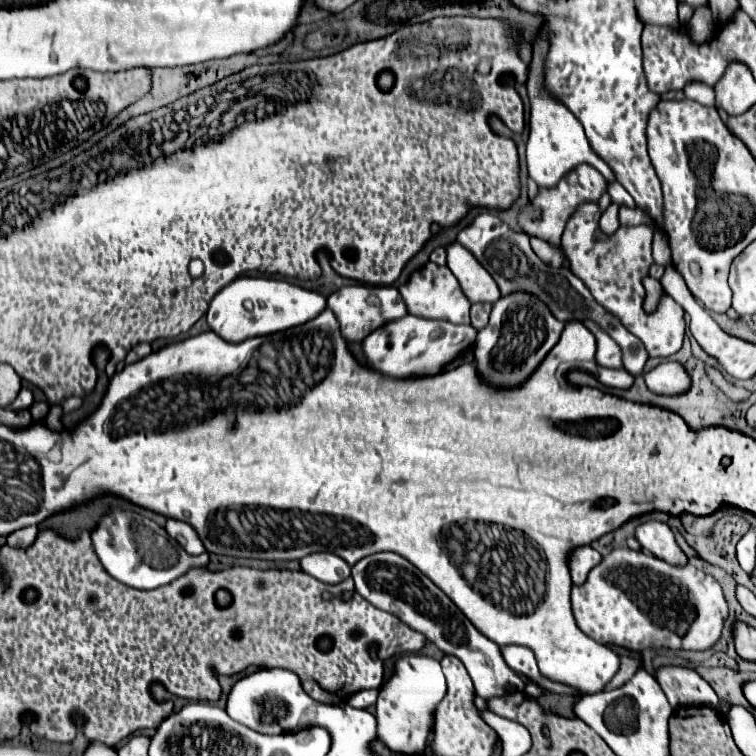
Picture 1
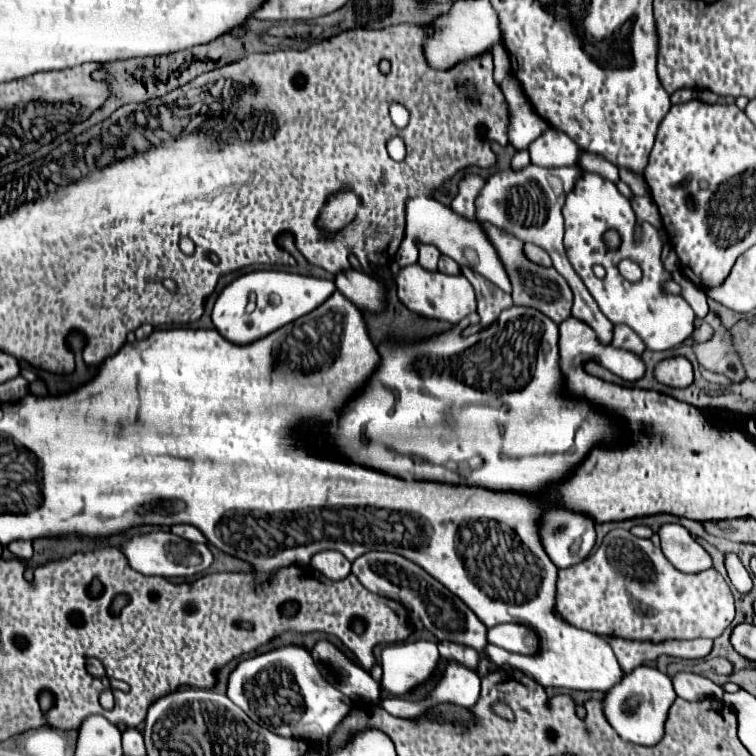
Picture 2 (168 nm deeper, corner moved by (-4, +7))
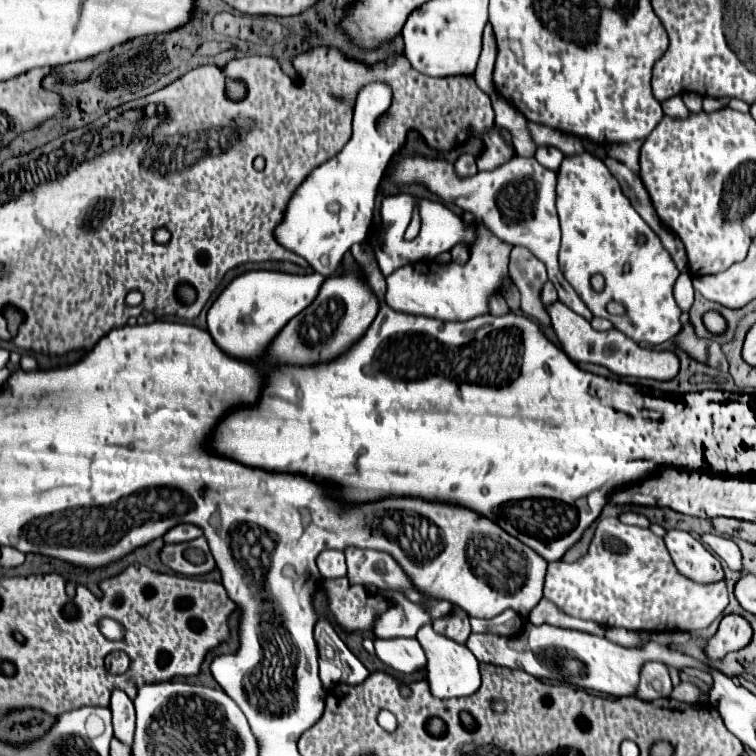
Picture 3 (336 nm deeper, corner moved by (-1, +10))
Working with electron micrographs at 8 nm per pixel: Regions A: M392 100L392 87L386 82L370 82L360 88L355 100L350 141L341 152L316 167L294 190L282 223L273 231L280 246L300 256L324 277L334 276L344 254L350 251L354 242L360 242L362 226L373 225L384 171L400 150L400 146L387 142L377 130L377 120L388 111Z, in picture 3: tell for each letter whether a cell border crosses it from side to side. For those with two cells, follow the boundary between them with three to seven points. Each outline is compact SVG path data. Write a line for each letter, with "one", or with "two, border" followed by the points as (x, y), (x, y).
A: one

